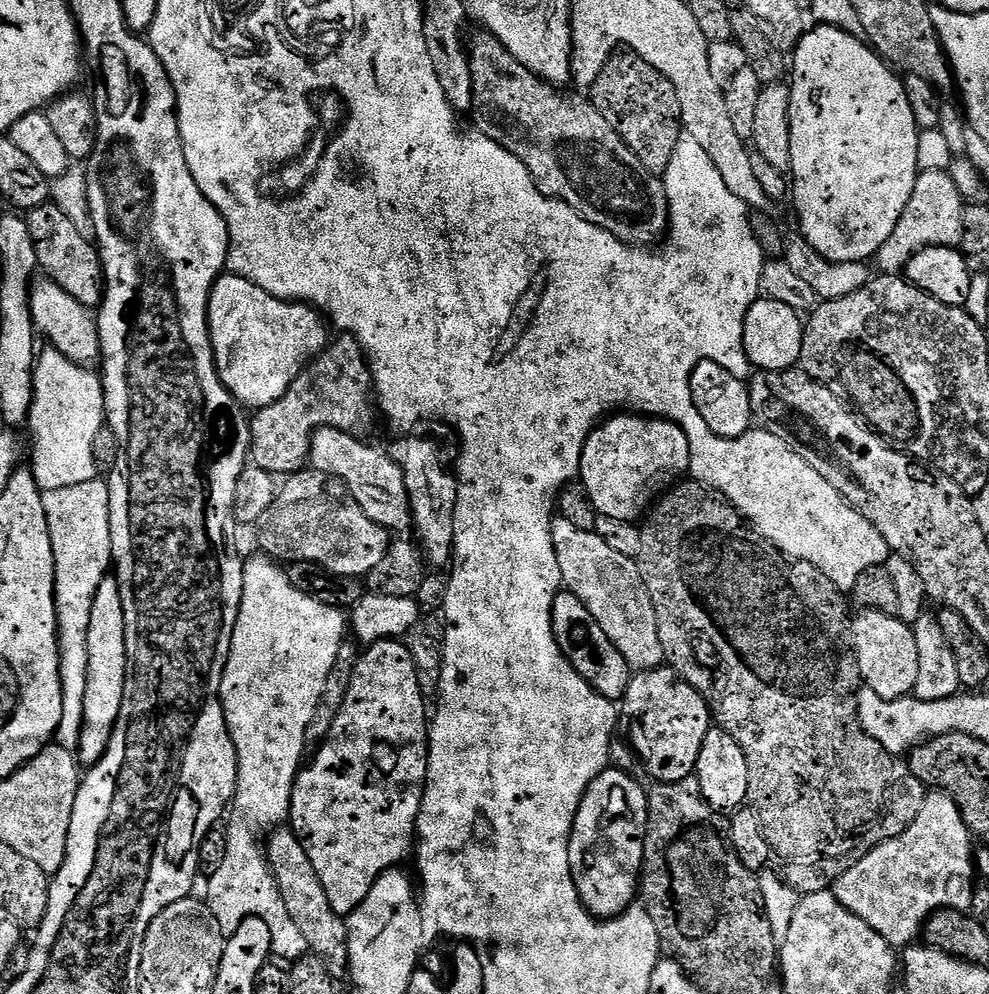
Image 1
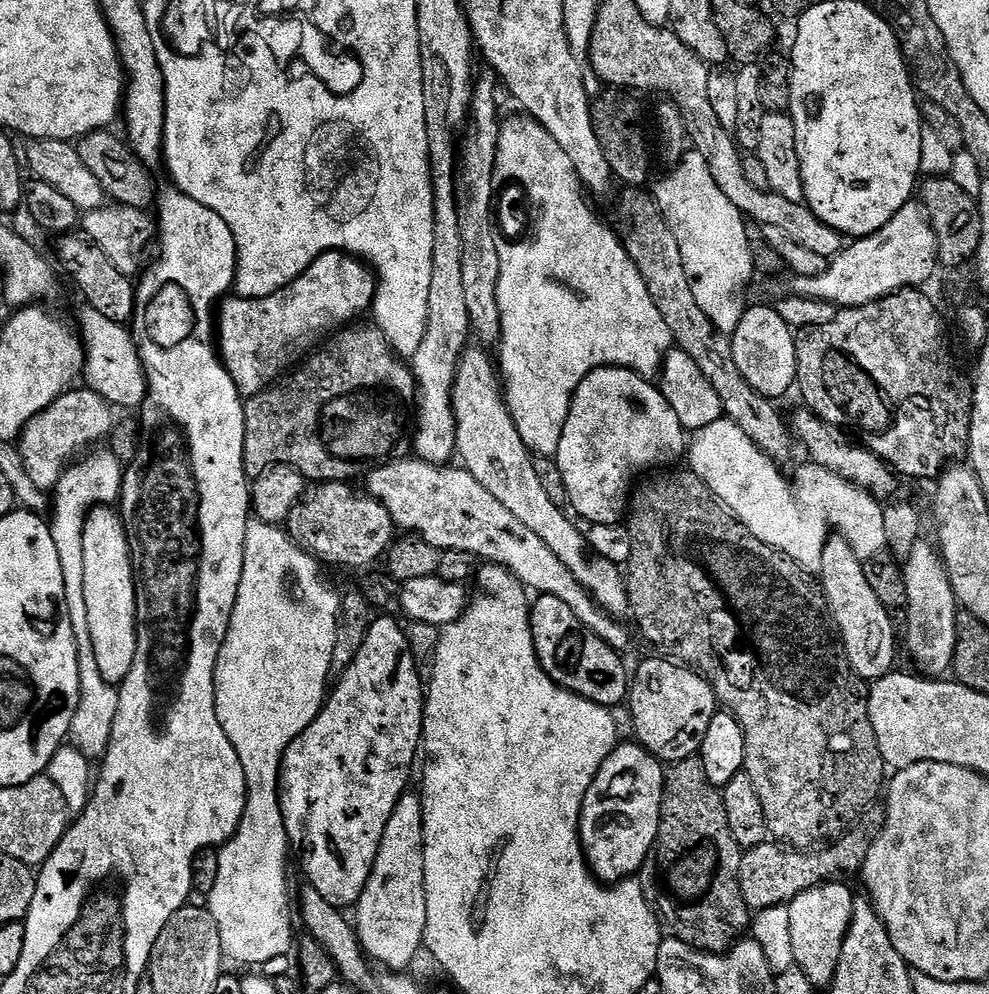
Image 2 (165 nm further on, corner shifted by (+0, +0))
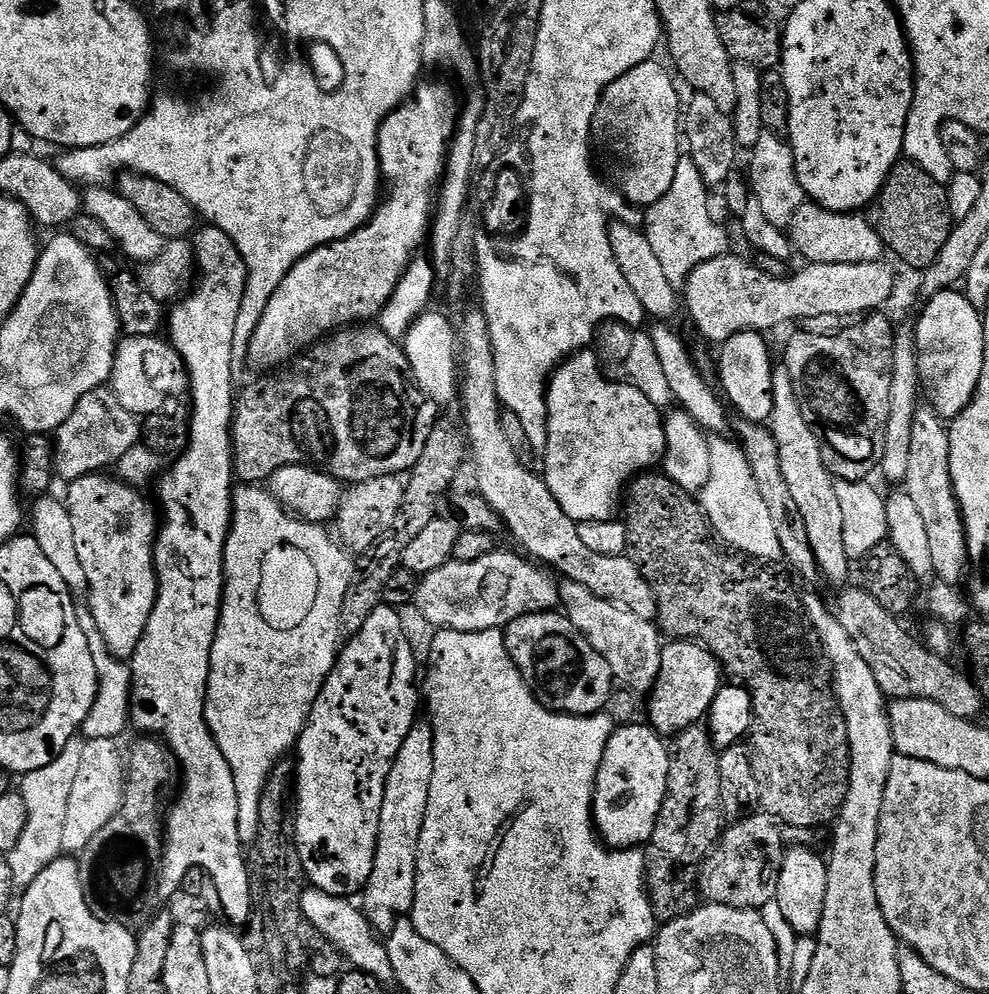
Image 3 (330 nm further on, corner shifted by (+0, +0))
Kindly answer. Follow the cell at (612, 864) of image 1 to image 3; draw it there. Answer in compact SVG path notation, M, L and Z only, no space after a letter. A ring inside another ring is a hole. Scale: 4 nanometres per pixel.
M644 722L631 724L625 728L617 727L612 733L610 742L606 742L606 750L600 759L600 768L596 771L596 788L592 792L592 819L596 825L599 839L603 841L607 847L613 850L636 850L646 845L648 839L654 834L656 819L664 808L664 799L666 798L666 790L668 789L668 775L670 774L670 762L668 761L670 748L669 745L666 746L664 744L667 744L665 737L661 736L655 728Z

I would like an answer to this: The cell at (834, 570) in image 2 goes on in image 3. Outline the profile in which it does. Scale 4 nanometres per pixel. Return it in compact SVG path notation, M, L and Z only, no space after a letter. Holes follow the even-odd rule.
M784 367L774 371L774 410L770 427L776 435L780 447L782 474L786 474L786 484L790 486L790 494L794 494L794 502L798 502L798 512L802 514L802 522L806 522L806 538L810 538L810 550L814 550L814 558L818 562L823 579L833 580L840 584L848 576L848 542L846 539L846 504L836 493L837 481L824 462L825 450L820 439L814 434L812 425L804 417L804 405L796 397L794 382Z

